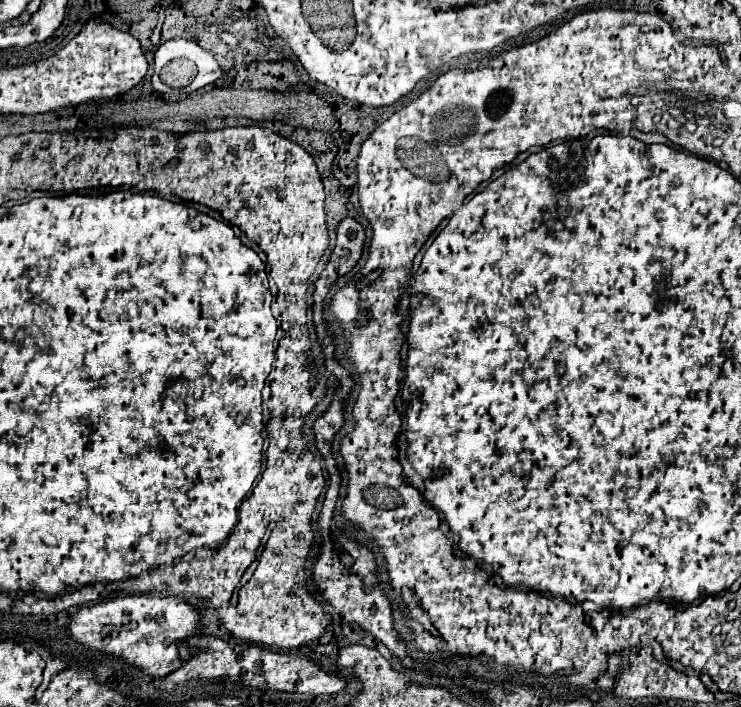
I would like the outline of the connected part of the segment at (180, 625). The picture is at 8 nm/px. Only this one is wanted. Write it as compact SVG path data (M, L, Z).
M126 596L108 602L98 602L92 606L82 606L70 620L68 634L86 648L112 654L140 668L148 676L162 678L180 664L176 642L196 634L196 628L198 628L196 610L176 596L166 598Z

